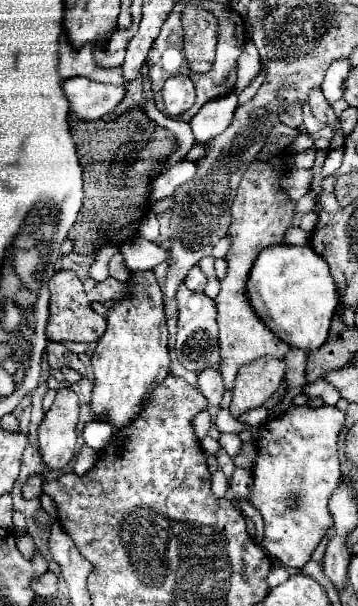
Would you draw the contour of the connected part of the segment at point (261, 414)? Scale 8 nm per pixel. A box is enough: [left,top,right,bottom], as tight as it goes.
[239,406,269,426]

